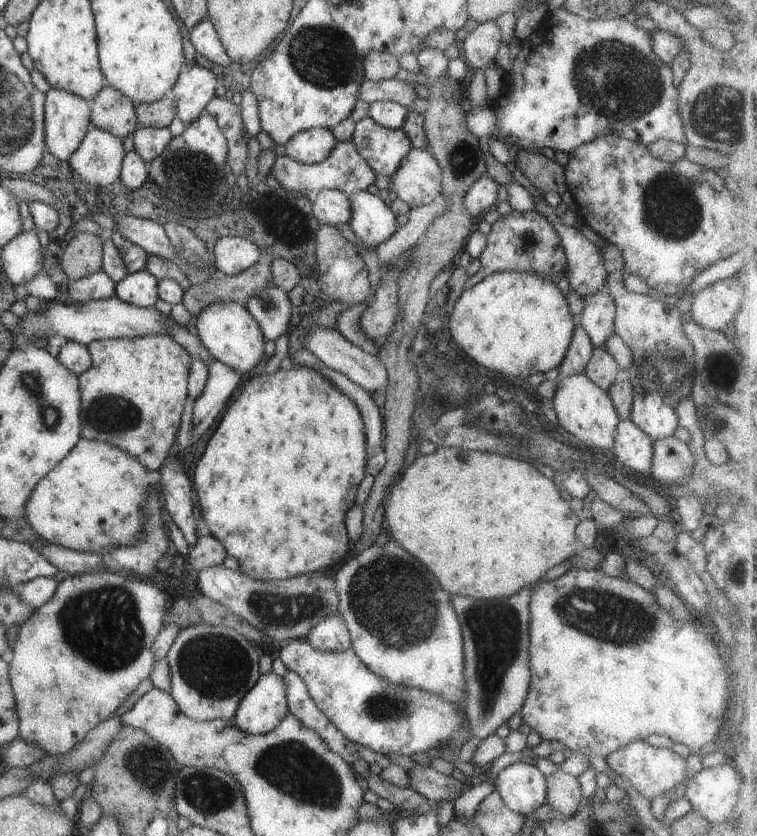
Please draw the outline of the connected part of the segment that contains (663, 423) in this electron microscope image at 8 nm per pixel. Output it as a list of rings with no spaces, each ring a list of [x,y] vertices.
[[[658,391],[635,393],[630,419],[654,441],[671,437],[679,425],[675,409],[666,404]]]

